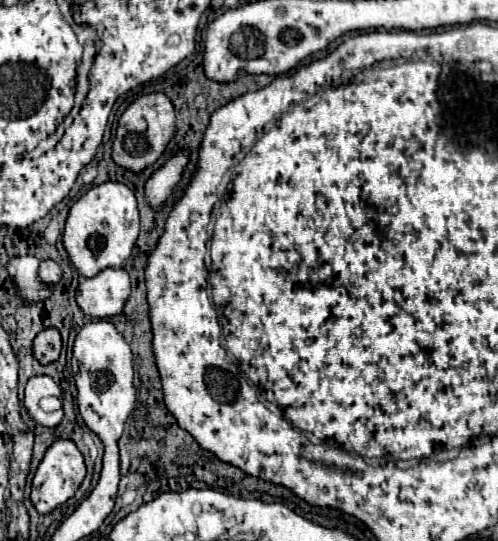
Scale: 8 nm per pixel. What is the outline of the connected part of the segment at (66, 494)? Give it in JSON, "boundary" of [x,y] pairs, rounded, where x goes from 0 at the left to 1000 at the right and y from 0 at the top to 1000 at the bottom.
{"boundary":[[[114,811],[90,837],[86,852],[78,856],[78,867],[66,882],[66,904],[62,904],[62,930],[78,948],[98,948],[110,937],[118,937],[122,930],[131,930],[135,922],[143,922],[151,915],[151,908],[159,904],[163,889],[171,882],[171,856],[167,856],[167,841],[155,830],[155,823],[147,815],[127,815]]]}

